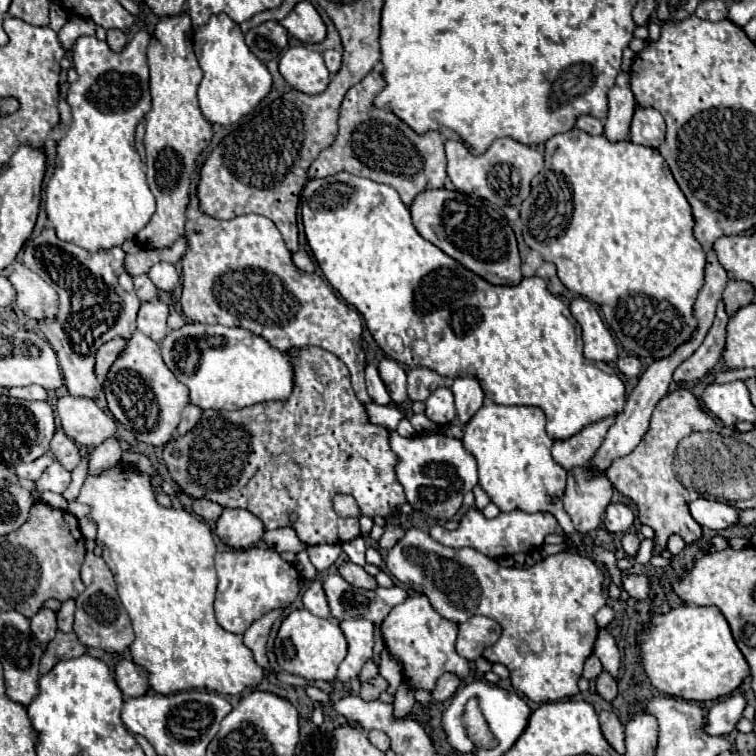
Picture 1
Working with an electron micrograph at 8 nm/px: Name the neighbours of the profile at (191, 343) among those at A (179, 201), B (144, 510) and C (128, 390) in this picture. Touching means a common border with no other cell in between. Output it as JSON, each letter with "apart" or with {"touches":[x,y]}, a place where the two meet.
{"A":"apart","B":"apart","C":{"touches":[172,372]}}

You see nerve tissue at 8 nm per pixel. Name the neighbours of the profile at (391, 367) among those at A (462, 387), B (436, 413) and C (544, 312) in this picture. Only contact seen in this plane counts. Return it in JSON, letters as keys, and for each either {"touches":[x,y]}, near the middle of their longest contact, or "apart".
{"A":"apart","B":"apart","C":{"touches":[395,360]}}

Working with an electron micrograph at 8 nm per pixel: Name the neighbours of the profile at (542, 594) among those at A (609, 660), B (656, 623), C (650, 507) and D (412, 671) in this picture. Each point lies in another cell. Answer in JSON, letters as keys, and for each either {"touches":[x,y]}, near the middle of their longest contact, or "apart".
{"A":{"touches":[594,643]},"B":"apart","C":"apart","D":{"touches":[436,610]}}

